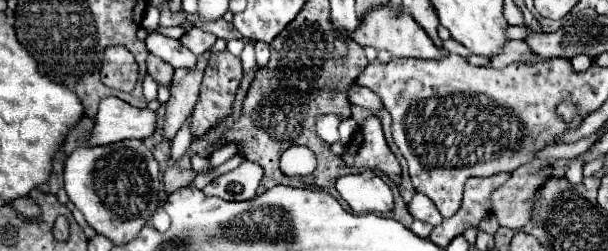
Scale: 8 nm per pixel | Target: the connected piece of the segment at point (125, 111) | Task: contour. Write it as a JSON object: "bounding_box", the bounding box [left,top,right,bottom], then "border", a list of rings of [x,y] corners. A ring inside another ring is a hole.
{"bounding_box":[90,96,156,146],"border":[[[108,96],[100,100],[94,126],[90,130],[90,142],[100,146],[128,138],[144,140],[154,132],[154,126],[156,112],[138,110],[116,96]]]}

